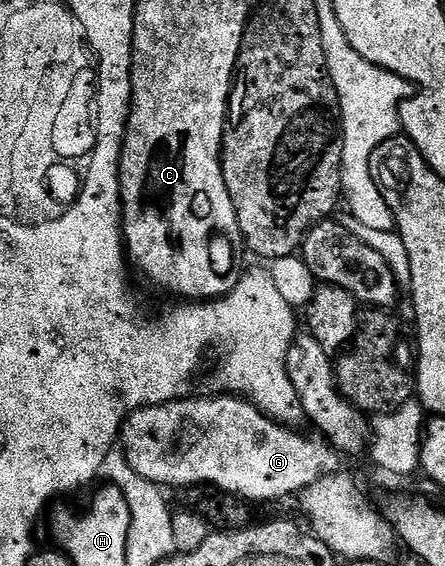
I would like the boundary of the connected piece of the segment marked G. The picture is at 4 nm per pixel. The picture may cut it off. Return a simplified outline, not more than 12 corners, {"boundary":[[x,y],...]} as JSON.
{"boundary":[[236,394],[128,413],[151,484],[295,497],[341,453]]}

